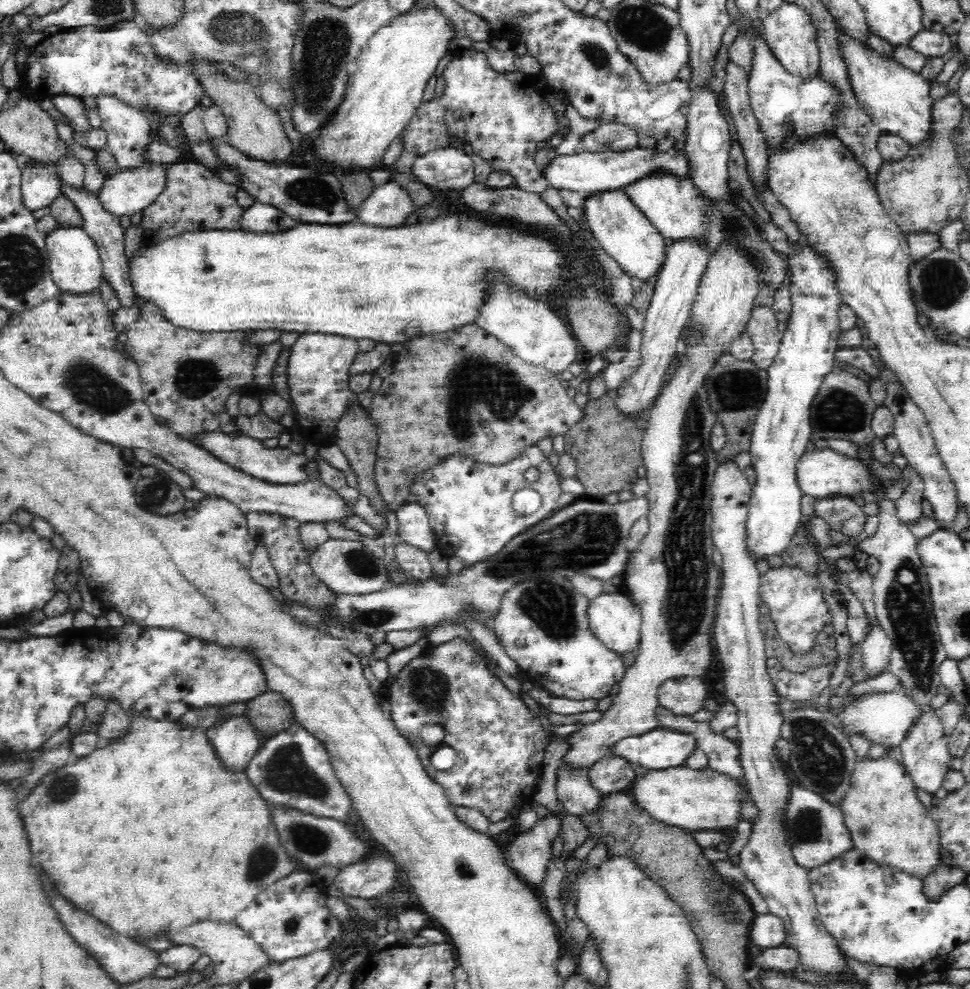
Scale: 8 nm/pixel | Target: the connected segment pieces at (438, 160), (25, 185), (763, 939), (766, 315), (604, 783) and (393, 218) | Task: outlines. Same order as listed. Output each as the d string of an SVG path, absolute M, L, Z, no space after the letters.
M450 147L418 156L411 173L430 190L452 191L468 188L474 181L474 165L464 150Z
M38 163L23 168L21 174L20 195L23 205L34 212L50 207L60 195L60 175L52 163Z
M772 914L754 917L750 929L749 942L764 950L785 944L786 928L784 922Z
M752 304L745 330L755 346L753 363L765 371L774 362L779 351L782 333L778 331L778 322L772 307Z
M605 755L588 766L588 781L600 794L607 795L612 792L628 791L635 780L635 773L628 761L620 757Z
M390 180L373 189L356 212L357 220L365 225L394 228L406 224L406 218L415 211L410 195Z

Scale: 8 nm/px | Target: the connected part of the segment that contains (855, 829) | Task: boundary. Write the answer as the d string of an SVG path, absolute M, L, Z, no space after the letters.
M888 752L879 759L866 758L856 764L852 784L840 807L853 848L876 863L922 880L940 864L942 848L938 825L930 811L918 802L912 777L903 765L888 757Z

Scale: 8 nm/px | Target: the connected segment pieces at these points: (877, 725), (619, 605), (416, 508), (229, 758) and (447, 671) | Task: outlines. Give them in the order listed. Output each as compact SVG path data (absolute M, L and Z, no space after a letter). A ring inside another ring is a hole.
M890 692L890 694L866 694L860 696L862 700L850 706L840 707L840 720L842 724L854 732L862 734L864 738L870 738L872 742L883 746L898 746L900 740L904 739L904 734L912 726L916 716L920 714L920 709L916 707L914 701L903 692Z
M600 594L589 601L588 618L594 636L608 649L622 656L631 652L634 654L640 644L640 608L628 596L622 594Z
M405 501L394 512L398 520L398 539L427 553L435 550L436 538L424 507Z
M244 716L220 721L206 731L220 763L232 772L246 770L263 743Z
M454 638L441 645L431 646L420 658L408 662L395 678L387 689L389 717L400 735L404 735L418 753L432 780L443 787L452 807L474 807L484 814L488 822L500 822L514 812L531 808L532 795L541 773L547 733L537 712L529 709L521 697L514 695L497 676L492 675L486 667L486 661L464 639ZM426 722L441 724L446 731L441 744L456 752L456 762L447 771L436 770L430 764L430 754L438 746L422 744L418 730Z

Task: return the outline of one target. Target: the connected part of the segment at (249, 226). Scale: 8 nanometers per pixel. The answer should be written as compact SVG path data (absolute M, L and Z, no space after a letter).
M257 202L243 212L242 230L255 233L277 233L291 229L300 222L274 206Z

